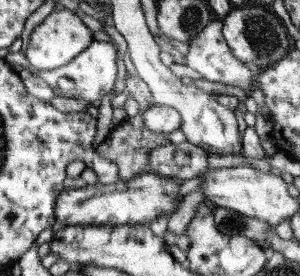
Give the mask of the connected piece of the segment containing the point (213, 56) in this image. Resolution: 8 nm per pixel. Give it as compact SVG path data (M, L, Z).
M214 18L206 24L206 27L194 36L189 42L190 51L185 56L186 64L190 68L200 73L200 76L208 81L216 81L216 83L225 83L226 85L235 85L241 87L249 94L255 88L255 76L252 71L241 63L232 55L231 50L226 44L226 39L222 35L222 19Z

